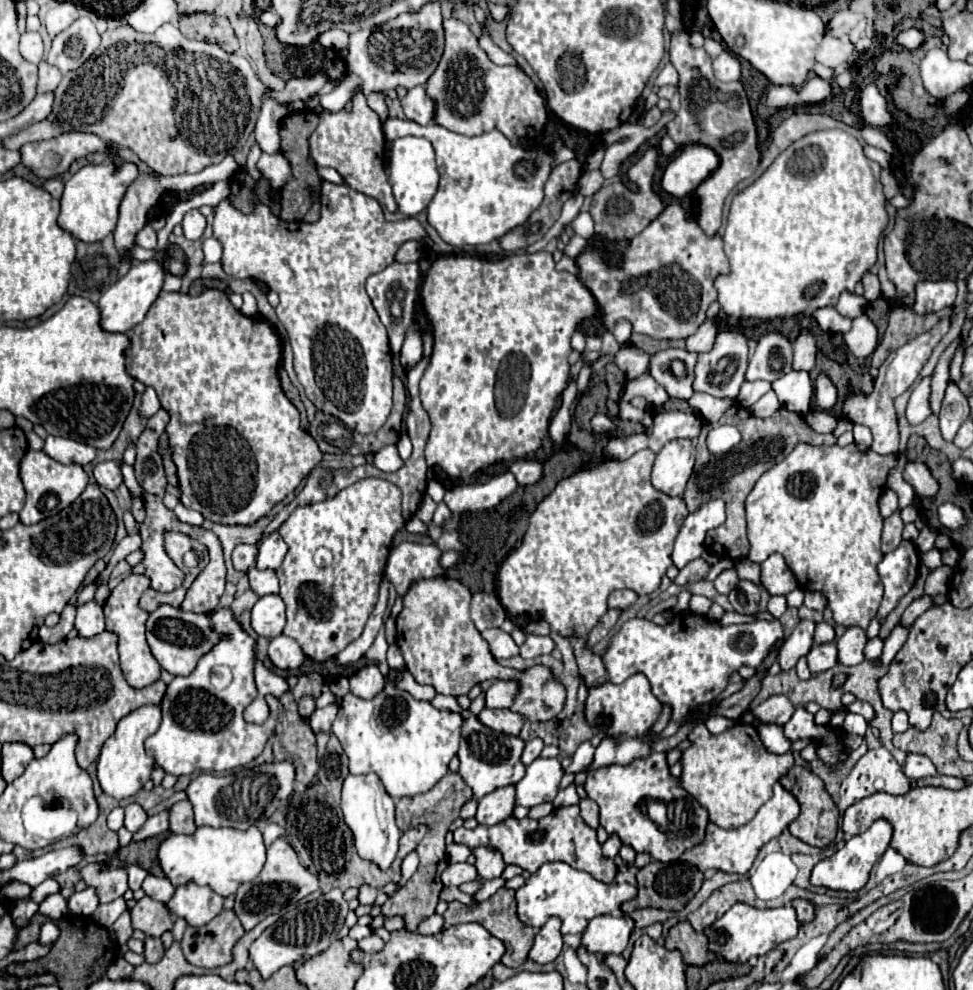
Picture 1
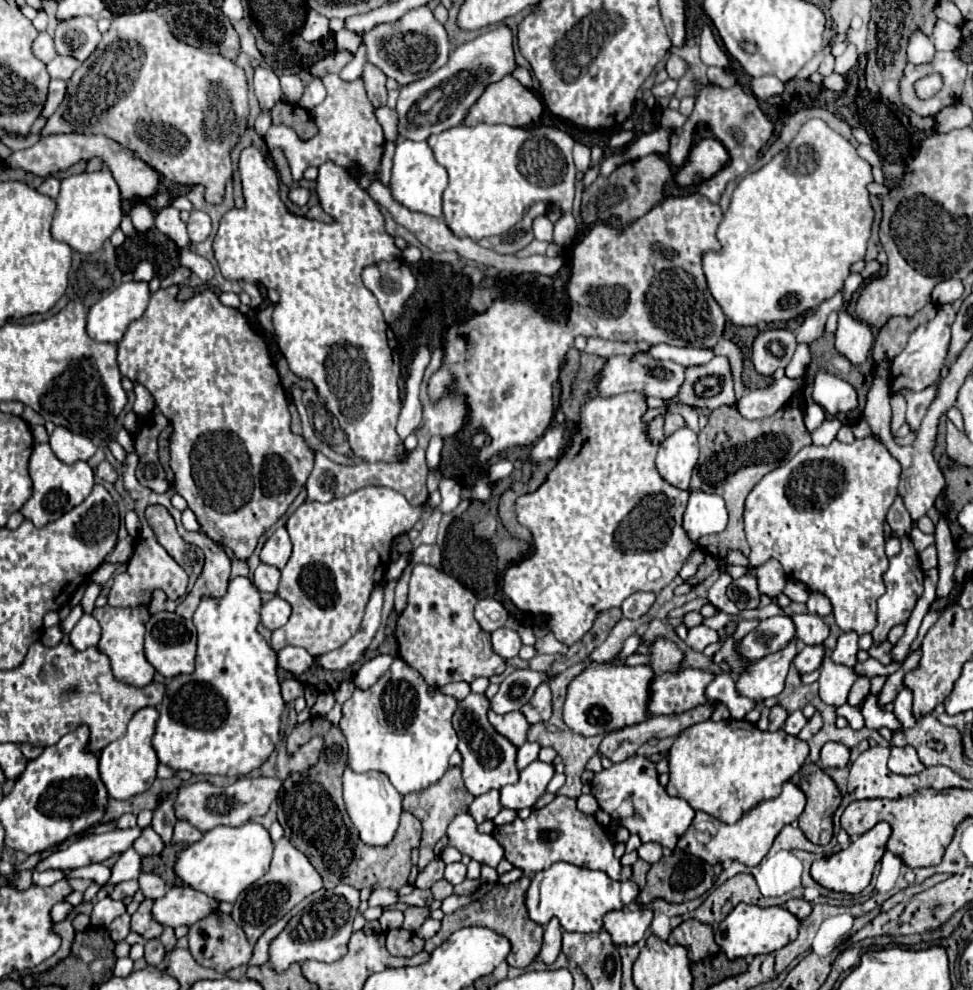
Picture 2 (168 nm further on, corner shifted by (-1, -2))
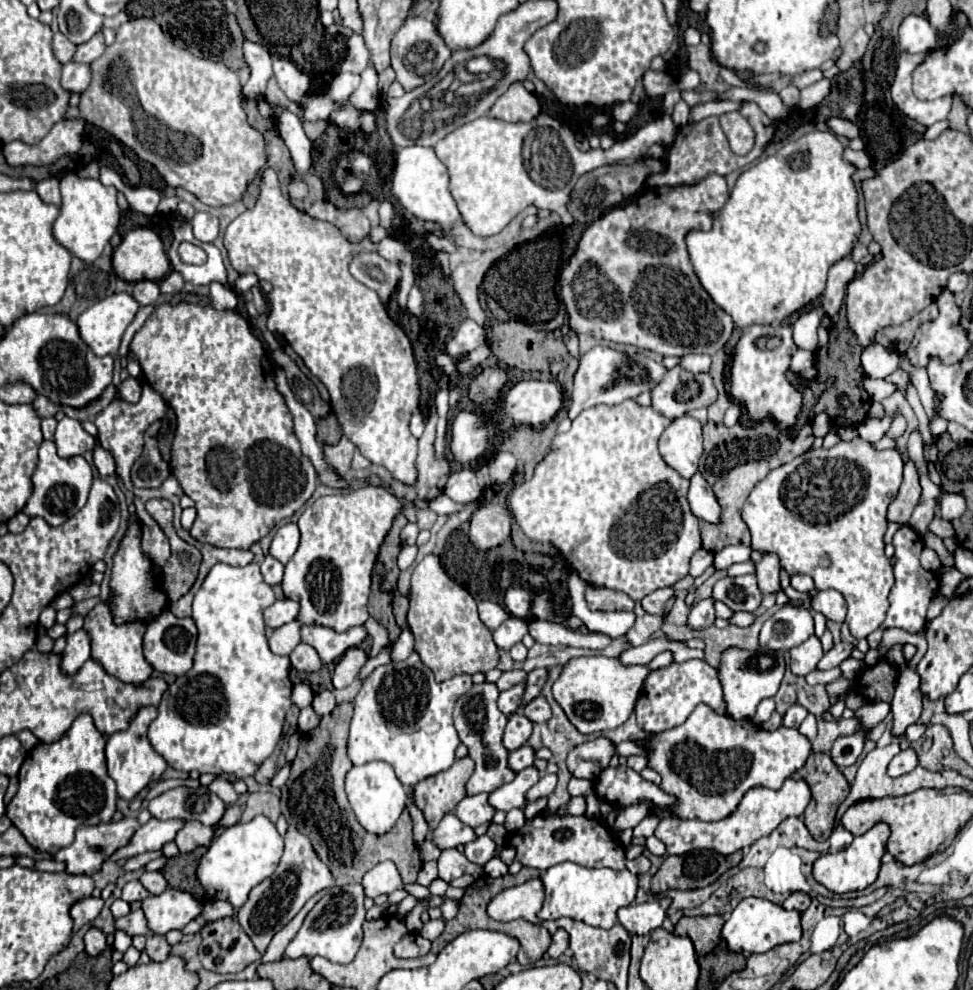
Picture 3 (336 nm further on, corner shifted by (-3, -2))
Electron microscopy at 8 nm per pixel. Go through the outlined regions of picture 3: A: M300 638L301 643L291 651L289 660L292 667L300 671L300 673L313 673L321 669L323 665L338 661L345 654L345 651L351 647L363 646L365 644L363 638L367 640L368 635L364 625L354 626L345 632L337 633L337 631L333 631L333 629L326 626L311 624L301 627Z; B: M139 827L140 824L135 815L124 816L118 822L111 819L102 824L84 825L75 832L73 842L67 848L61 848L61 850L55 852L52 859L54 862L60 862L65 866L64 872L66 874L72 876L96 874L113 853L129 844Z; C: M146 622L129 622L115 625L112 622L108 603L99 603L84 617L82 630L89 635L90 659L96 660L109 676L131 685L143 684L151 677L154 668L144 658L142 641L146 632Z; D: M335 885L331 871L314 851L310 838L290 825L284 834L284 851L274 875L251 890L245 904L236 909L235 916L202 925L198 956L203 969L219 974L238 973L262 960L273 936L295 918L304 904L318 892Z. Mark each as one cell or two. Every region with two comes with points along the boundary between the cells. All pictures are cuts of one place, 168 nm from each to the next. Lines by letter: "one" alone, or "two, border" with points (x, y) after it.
A: two, border (301, 643), (308, 643), (316, 651), (324, 664)
B: one
C: one
D: two, border (235, 916), (240, 927), (262, 954)

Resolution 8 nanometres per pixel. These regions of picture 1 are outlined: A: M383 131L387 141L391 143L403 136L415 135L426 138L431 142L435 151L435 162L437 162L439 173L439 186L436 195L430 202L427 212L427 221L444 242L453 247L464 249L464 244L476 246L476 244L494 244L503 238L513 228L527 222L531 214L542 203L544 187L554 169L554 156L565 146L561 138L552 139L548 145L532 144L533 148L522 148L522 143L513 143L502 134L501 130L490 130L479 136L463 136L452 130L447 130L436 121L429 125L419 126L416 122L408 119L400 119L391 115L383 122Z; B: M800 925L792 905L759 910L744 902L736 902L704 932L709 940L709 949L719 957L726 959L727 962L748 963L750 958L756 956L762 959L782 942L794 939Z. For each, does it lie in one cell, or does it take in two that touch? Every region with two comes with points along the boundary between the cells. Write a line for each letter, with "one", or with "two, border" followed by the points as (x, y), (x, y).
A: one
B: one

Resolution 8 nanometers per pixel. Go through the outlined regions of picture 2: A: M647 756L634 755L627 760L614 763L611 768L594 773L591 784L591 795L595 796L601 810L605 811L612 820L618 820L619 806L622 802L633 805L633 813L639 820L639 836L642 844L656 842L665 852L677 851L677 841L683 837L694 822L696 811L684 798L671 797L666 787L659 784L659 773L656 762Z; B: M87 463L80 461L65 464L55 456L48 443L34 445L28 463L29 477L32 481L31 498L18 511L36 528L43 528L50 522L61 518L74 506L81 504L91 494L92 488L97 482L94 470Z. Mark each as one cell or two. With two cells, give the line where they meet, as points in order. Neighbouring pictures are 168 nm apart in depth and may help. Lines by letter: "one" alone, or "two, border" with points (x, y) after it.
A: one
B: one

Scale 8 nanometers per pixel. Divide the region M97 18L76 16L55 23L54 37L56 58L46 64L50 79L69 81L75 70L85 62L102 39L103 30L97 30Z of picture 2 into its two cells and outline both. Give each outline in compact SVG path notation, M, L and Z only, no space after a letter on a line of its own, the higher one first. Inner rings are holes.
M76 16L64 22L55 23L55 52L59 56L71 56L78 62L85 62L102 39L103 30L97 30L97 18Z
M59 56L46 64L50 79L69 81L75 70L81 66L81 62L71 56Z

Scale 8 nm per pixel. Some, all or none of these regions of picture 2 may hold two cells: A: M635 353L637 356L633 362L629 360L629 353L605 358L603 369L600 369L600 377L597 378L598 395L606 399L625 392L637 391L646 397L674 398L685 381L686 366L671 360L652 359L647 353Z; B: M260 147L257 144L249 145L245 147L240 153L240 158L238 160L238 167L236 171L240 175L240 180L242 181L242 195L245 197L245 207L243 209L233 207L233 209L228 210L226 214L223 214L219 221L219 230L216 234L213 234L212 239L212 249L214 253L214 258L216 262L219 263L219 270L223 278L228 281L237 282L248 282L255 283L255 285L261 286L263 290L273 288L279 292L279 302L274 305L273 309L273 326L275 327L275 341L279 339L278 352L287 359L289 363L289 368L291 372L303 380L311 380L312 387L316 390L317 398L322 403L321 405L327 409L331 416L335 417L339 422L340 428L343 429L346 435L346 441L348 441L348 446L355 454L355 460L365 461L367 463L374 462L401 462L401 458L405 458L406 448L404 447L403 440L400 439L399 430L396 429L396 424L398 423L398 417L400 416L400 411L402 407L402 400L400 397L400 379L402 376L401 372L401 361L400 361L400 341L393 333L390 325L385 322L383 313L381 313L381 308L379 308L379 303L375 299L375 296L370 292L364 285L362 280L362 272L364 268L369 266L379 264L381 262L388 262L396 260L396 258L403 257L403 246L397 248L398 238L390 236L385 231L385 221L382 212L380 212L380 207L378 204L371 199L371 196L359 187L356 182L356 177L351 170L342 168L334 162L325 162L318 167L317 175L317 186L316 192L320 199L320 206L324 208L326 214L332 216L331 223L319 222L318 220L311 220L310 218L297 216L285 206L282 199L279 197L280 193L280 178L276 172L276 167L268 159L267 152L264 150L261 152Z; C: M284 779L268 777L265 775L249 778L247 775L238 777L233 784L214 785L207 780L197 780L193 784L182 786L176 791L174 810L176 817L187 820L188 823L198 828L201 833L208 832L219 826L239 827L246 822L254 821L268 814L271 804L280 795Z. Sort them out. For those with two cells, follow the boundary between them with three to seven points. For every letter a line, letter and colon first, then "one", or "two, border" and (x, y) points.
A: one
B: one
C: one

